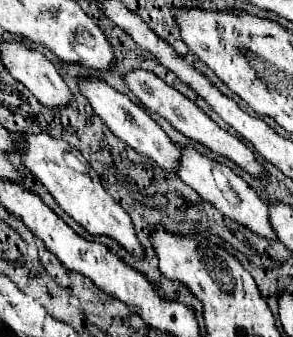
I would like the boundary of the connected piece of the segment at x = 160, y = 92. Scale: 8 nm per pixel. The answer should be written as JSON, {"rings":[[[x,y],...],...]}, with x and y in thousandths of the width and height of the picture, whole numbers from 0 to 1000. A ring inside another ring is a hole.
{"rings":[[[454,205],[440,217],[420,223],[427,252],[440,258],[440,270],[488,306],[488,318],[502,318],[522,335],[543,335],[549,347],[563,347],[604,389],[618,389],[625,401],[638,401],[645,412],[693,424],[700,436],[713,436],[720,448],[782,466],[795,484],[809,484],[816,496],[829,496],[836,507],[850,507],[863,525],[884,525],[898,513],[898,496],[877,484],[877,466],[863,460],[863,448],[802,401],[788,401],[782,389],[754,383],[720,347],[706,347],[652,294],[638,294],[631,282],[618,282],[604,264],[577,258],[556,234],[543,234],[536,223],[495,211],[495,205]]]}

